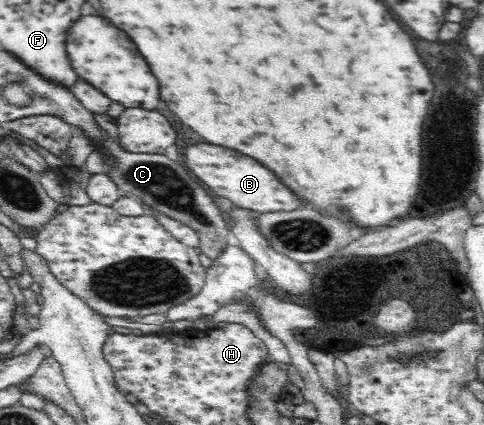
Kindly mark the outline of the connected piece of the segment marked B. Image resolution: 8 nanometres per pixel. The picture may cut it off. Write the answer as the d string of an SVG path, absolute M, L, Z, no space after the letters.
M193 145L187 147L187 165L189 171L197 176L199 181L209 185L215 193L229 197L234 207L245 208L259 213L273 213L273 211L295 211L305 206L305 201L297 201L281 181L277 181L277 175L271 169L265 169L259 161L253 161L253 157L245 157L243 153L217 147L217 145Z

